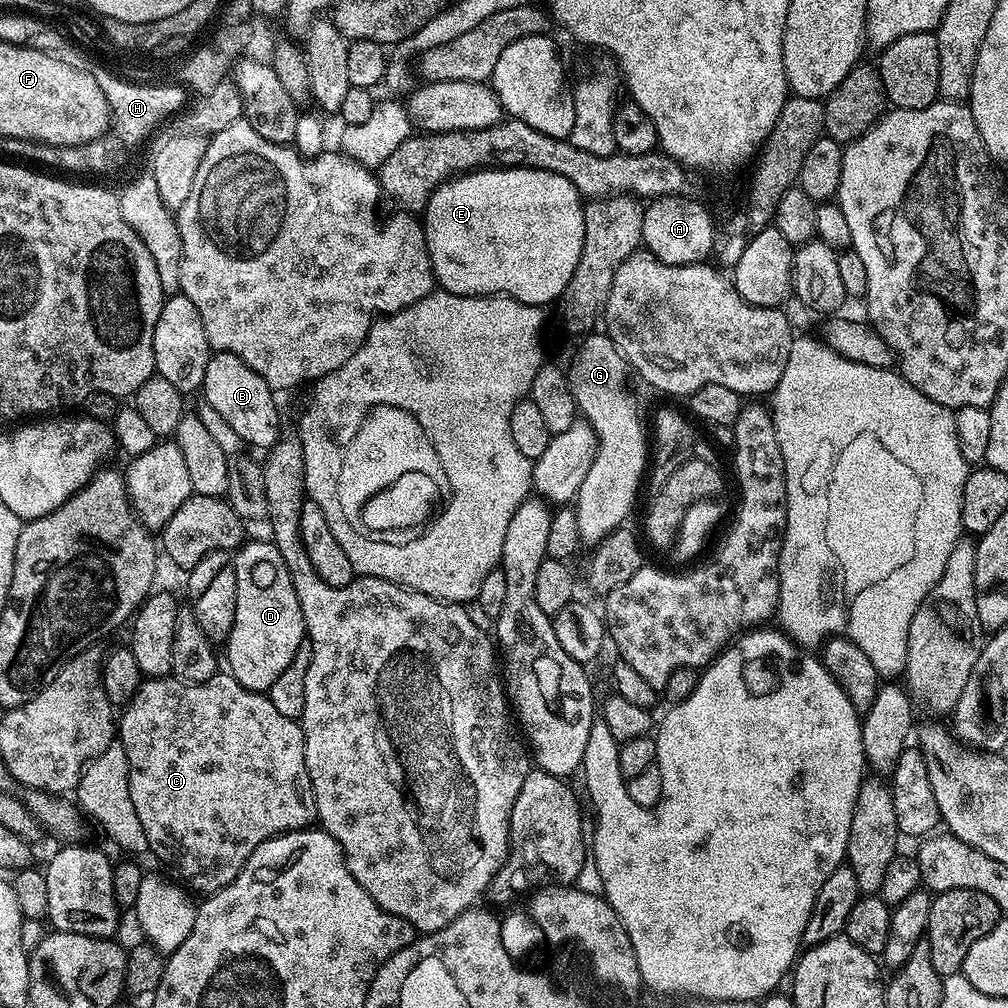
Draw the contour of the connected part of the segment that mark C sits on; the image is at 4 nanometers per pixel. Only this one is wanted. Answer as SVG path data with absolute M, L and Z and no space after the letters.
M217 674L201 684L186 684L175 678L148 678L121 712L124 713L118 716L118 743L126 750L130 802L134 802L138 822L142 822L142 830L146 830L148 852L156 855L162 863L169 864L189 884L184 883L193 893L211 894L222 890L234 882L234 878L238 878L250 854L254 854L262 842L283 836L285 832L311 829L317 823L316 799L304 757L304 731L297 721L286 718L286 714L277 710L265 693L243 688L231 674Z

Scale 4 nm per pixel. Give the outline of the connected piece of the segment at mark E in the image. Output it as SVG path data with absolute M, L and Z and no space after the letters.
M537 168L473 170L444 181L432 192L422 213L435 283L459 296L509 296L537 306L559 301L582 254L584 206L579 190L570 181Z

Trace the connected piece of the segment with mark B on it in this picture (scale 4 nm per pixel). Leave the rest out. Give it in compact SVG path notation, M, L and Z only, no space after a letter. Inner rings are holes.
M213 351L206 366L202 389L203 403L211 405L233 428L245 445L267 450L281 439L280 412L276 409L274 390L257 372L230 352ZM204 396L204 397L203 397Z

